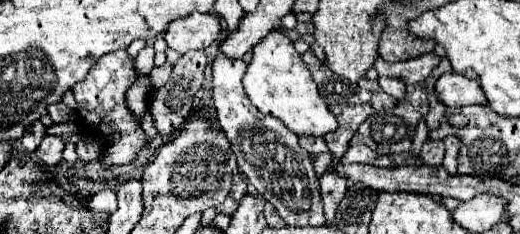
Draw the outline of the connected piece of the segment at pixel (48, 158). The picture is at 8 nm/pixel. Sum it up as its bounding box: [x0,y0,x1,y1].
[35,135,65,167]

